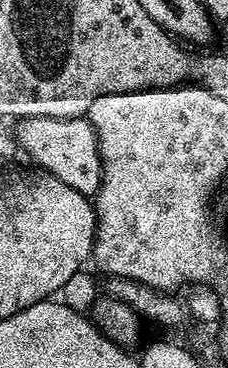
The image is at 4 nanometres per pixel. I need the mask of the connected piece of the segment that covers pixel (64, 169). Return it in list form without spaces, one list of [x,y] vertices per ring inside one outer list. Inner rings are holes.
[[[32,117],[17,120],[16,147],[34,162],[35,168],[56,177],[56,181],[64,181],[64,185],[72,185],[76,193],[97,195],[102,183],[102,158],[98,156],[98,138],[89,118]]]

